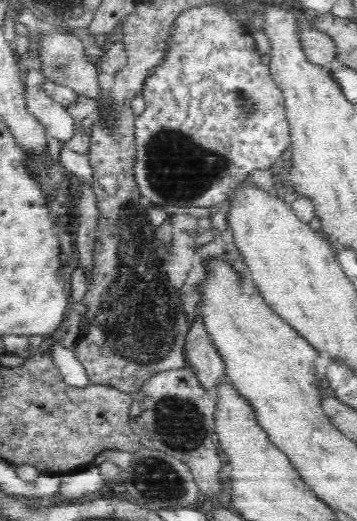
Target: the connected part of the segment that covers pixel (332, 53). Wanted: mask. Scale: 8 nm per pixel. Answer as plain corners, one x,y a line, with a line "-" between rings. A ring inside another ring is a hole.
303,26
299,32
302,42
302,51
310,62
317,63
318,66
327,66
328,62
335,63
335,57
340,53
334,40
320,30
311,26

